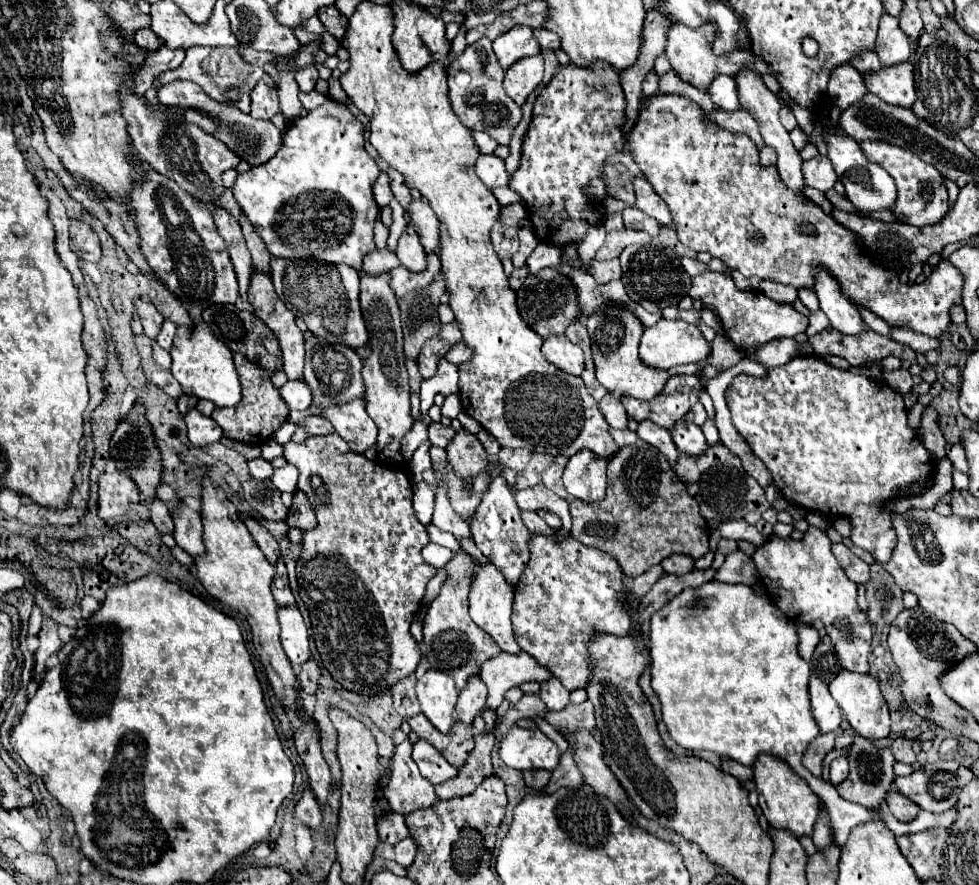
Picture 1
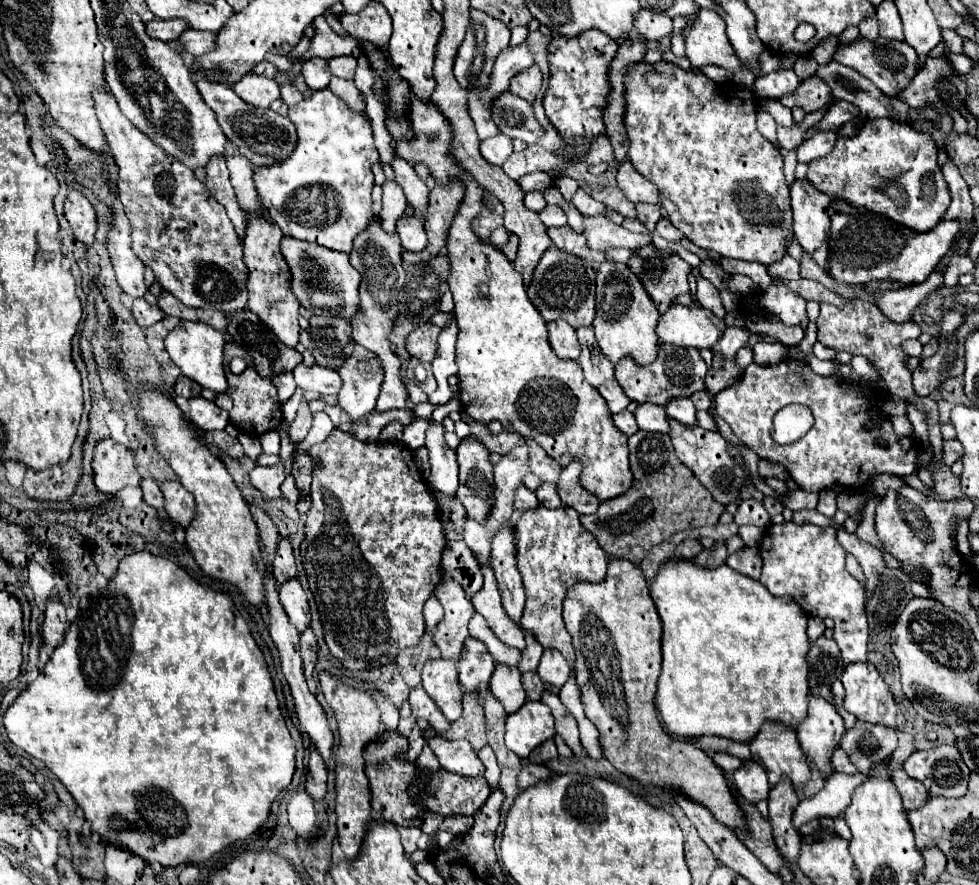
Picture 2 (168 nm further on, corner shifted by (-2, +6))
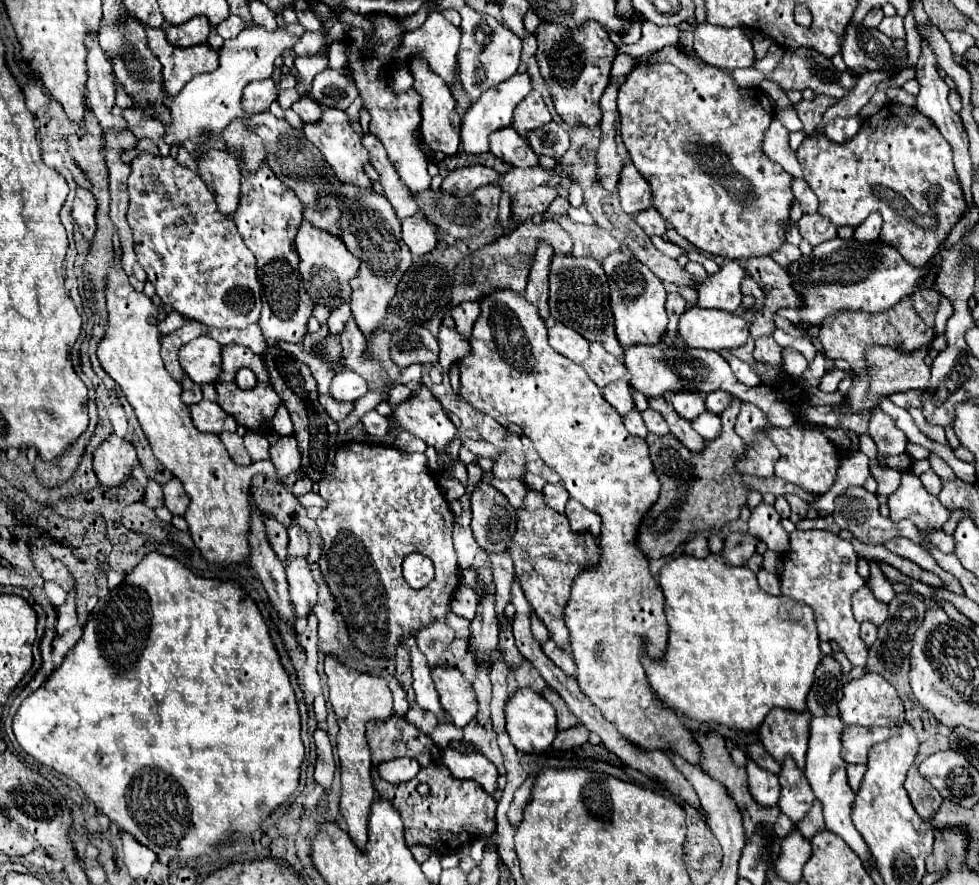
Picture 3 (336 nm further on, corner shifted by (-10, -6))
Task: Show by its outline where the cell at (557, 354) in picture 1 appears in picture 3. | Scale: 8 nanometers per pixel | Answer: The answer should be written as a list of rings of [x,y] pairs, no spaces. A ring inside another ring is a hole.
[[[556,322],[554,326],[548,328],[548,336],[550,336],[550,346],[558,354],[574,362],[584,362],[588,358],[588,340],[584,340],[584,336],[580,336],[576,330]]]

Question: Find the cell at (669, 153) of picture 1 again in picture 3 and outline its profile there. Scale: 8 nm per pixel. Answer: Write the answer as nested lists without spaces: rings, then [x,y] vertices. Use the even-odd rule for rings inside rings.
[[[664,46],[662,50],[652,52],[648,60],[640,62],[638,66],[634,66],[632,72],[624,78],[624,82],[618,88],[618,112],[620,112],[620,118],[622,118],[622,140],[624,140],[624,144],[626,144],[628,152],[630,152],[630,158],[632,158],[636,170],[650,184],[652,204],[676,228],[676,232],[680,236],[690,240],[702,252],[720,254],[720,256],[726,256],[726,258],[732,258],[732,260],[746,260],[746,258],[752,258],[752,256],[770,256],[772,252],[776,252],[780,248],[780,244],[784,244],[784,240],[786,240],[784,234],[786,234],[786,228],[788,228],[790,204],[794,200],[792,188],[790,188],[792,176],[788,176],[788,172],[784,172],[776,162],[772,162],[762,152],[764,130],[768,128],[768,124],[774,118],[774,106],[770,104],[768,96],[762,90],[742,88],[742,86],[738,86],[734,82],[730,72],[726,72],[722,68],[708,66],[708,64],[700,62],[696,56],[682,52],[678,46]]]

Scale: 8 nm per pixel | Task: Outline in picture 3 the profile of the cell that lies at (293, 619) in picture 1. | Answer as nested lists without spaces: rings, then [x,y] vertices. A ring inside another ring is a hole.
[[[306,558],[286,560],[286,574],[290,584],[290,600],[296,608],[296,616],[308,616],[308,612],[316,606],[316,582],[312,578],[312,570]]]

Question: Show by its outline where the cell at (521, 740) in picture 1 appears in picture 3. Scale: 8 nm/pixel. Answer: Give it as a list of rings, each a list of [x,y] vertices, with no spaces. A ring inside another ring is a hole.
[[[518,688],[504,706],[506,714],[506,732],[512,738],[512,744],[522,752],[544,752],[556,736],[556,712],[542,694],[532,692],[532,688]]]

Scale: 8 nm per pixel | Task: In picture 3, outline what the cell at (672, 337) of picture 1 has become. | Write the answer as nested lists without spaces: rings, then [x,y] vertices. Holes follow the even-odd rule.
[[[692,306],[680,316],[678,334],[690,348],[720,352],[724,348],[742,346],[748,338],[748,330],[750,322],[738,314],[718,308]]]

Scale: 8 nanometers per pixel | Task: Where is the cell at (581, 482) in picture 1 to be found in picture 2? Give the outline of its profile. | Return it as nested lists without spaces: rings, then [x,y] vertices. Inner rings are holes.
[[[580,462],[568,464],[562,470],[560,480],[558,480],[558,496],[562,498],[564,504],[574,508],[576,512],[592,514],[592,512],[596,512],[600,500],[596,498],[594,492],[588,492],[580,484],[580,474],[582,474],[582,464]]]

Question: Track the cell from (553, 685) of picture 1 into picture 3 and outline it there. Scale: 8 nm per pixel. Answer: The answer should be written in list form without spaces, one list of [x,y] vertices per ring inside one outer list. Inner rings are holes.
[[[546,640],[546,642],[542,644],[542,650],[544,650],[544,654],[546,654],[558,668],[562,668],[568,676],[572,676],[572,674],[576,672],[576,664],[574,664],[572,654],[564,652],[562,648],[558,648],[554,640]]]

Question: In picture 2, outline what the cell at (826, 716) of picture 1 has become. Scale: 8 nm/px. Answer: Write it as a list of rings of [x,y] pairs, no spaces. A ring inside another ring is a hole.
[[[810,696],[808,718],[798,726],[798,740],[806,758],[828,778],[832,774],[830,756],[844,736],[844,722],[838,710],[822,696]]]

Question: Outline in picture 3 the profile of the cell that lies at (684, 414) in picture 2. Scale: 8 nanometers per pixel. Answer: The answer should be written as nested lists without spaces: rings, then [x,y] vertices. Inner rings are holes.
[[[674,392],[670,396],[670,402],[672,402],[674,410],[686,420],[694,420],[700,412],[706,410],[704,398],[696,396],[696,392]]]

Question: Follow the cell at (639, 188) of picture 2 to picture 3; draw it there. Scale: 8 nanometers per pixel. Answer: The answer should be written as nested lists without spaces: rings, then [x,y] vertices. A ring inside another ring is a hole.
[[[632,162],[624,164],[616,190],[618,190],[620,206],[626,214],[638,214],[640,210],[646,210],[652,204],[648,182],[638,174]]]

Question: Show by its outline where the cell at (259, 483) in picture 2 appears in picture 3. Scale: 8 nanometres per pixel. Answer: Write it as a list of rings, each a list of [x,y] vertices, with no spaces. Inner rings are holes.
[[[282,436],[278,442],[270,444],[270,456],[280,476],[288,476],[300,468],[300,450],[294,436]]]

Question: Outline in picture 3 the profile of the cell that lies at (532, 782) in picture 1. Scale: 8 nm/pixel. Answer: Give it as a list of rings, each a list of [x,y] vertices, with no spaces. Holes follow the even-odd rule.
[[[578,724],[576,728],[560,730],[560,732],[556,734],[556,740],[554,740],[552,746],[554,746],[556,750],[572,750],[572,748],[582,746],[584,742],[588,742],[588,736],[590,736],[590,732],[588,732],[582,724]]]

